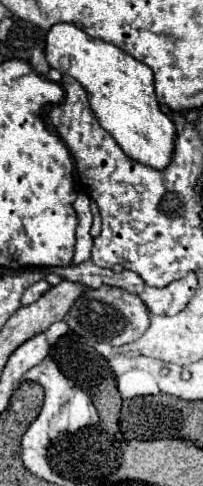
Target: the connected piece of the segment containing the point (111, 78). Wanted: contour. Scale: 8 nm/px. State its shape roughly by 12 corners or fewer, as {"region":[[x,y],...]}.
{"region":[[72,23],[46,33],[46,61],[86,89],[120,149],[166,167],[174,123],[152,69]]}

